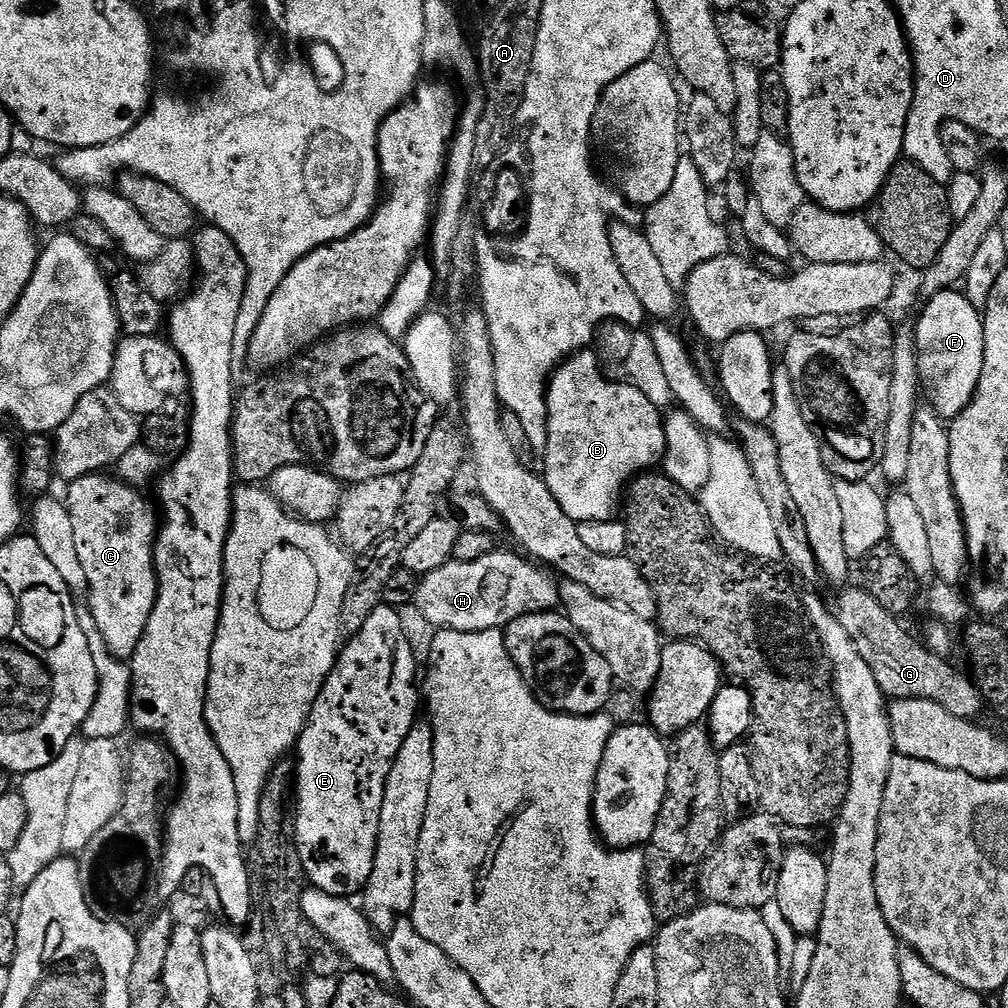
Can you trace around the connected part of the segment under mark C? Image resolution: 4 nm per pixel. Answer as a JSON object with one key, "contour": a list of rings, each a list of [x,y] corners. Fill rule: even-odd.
{"contour":[[[74,536],[75,545],[78,548],[78,561],[86,572],[88,591],[86,603],[94,614],[94,622],[98,622],[98,630],[110,650],[110,654],[121,662],[131,661],[134,650],[138,650],[138,642],[142,642],[142,634],[146,630],[146,622],[150,622],[150,614],[154,610],[156,601],[156,561],[152,558],[152,549],[156,547],[156,536]]]}

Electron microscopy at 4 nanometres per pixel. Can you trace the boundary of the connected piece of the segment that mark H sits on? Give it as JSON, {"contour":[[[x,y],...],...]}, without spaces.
{"contour":[[[497,550],[486,554],[486,558],[478,558],[478,562],[450,562],[422,577],[416,586],[414,603],[418,610],[422,610],[422,614],[426,614],[426,618],[430,618],[436,629],[450,632],[481,632],[491,628],[503,630],[510,622],[526,614],[555,609],[560,604],[557,577],[539,563],[533,562],[527,555],[521,555]]]}

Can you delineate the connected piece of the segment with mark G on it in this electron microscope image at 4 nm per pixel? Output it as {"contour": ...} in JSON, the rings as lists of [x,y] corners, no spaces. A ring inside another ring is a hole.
{"contour":[[[866,590],[859,591],[842,593],[837,598],[836,604],[834,603],[834,611],[838,622],[842,622],[846,634],[850,634],[854,646],[858,646],[858,654],[862,654],[862,658],[866,658],[866,666],[870,666],[870,670],[874,670],[874,678],[878,678],[878,686],[883,690],[885,697],[892,700],[929,700],[930,702],[938,702],[938,706],[950,710],[955,716],[979,717],[979,712],[985,711],[986,705],[984,699],[980,696],[980,691],[972,683],[971,675],[964,673],[963,676],[951,664],[951,659],[930,651],[927,643],[920,641],[919,644],[896,621],[899,619],[893,613],[884,609],[882,602],[878,602],[878,598],[874,598]]]}

